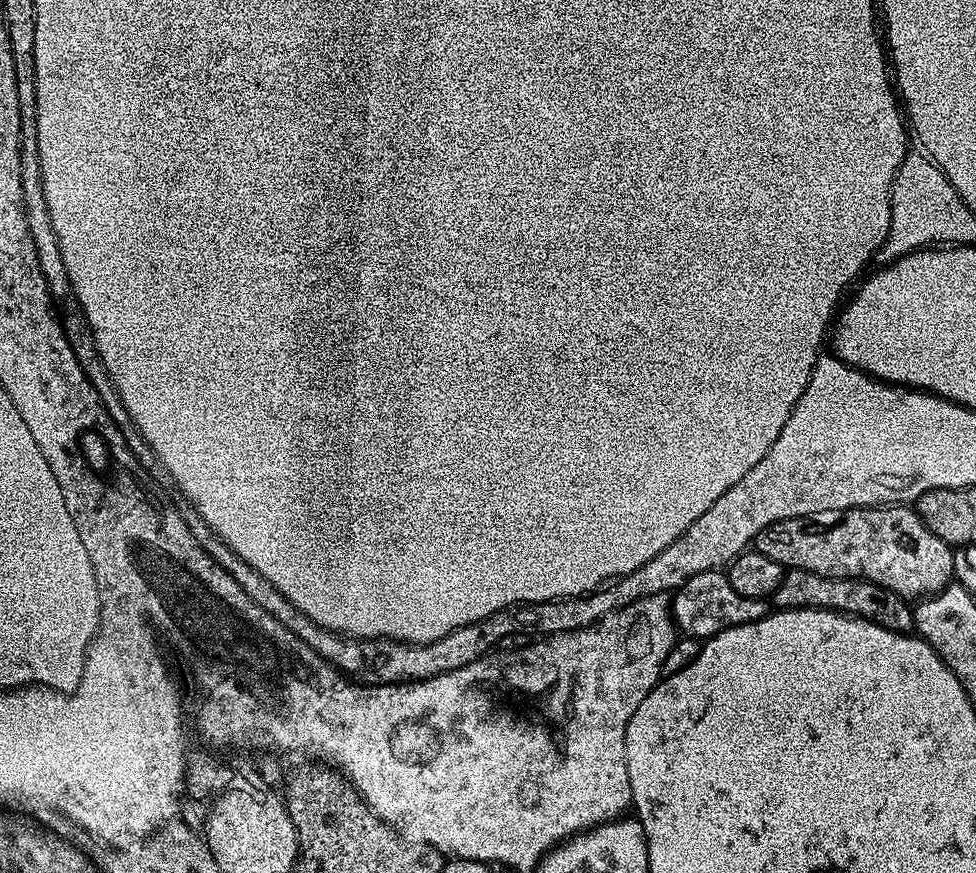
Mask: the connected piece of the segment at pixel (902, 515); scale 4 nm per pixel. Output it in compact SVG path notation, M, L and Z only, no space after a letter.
M887 506L854 508L839 517L837 524L833 523L828 529L828 536L808 536L808 540L800 540L800 536L792 536L796 532L794 520L783 521L771 529L767 537L766 553L792 570L813 572L819 576L842 578L843 580L869 580L881 588L894 590L905 598L931 598L943 592L953 583L952 552L953 549L942 538L938 538L924 525L919 512L908 506Z

